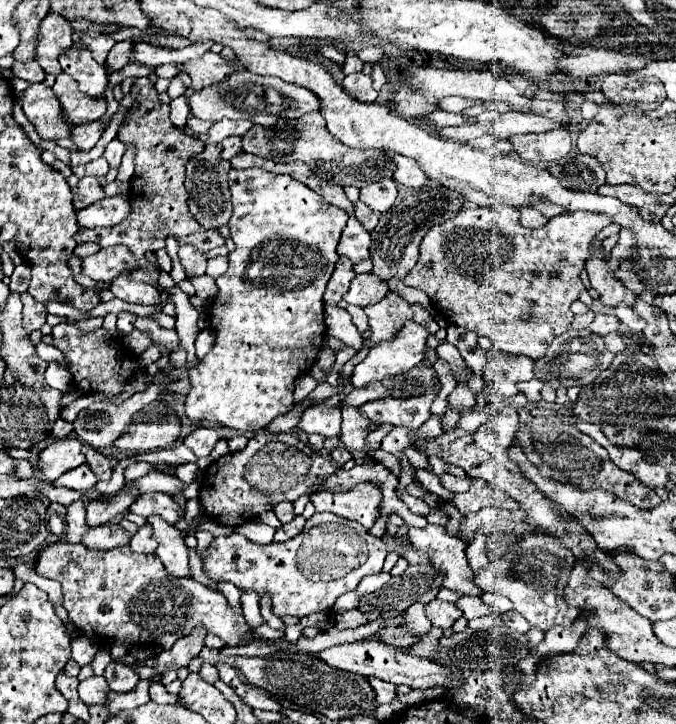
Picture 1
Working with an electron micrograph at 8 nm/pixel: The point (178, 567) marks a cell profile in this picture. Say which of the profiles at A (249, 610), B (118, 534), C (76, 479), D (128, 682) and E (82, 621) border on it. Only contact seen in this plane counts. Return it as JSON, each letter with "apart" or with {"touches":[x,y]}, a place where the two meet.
{"A":"apart","B":"apart","C":"apart","D":"apart","E":{"touches":[166,569]}}

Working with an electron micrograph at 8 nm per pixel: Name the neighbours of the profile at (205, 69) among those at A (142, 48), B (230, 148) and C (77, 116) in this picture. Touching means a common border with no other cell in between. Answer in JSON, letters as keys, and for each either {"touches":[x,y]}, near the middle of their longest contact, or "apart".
{"A":{"touches":[194,58]},"B":"apart","C":"apart"}

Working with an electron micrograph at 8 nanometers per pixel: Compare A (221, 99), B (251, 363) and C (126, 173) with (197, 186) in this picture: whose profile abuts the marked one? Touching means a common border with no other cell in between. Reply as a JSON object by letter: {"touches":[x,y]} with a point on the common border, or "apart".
{"A":"apart","B":{"touches":[231,196]},"C":"apart"}

